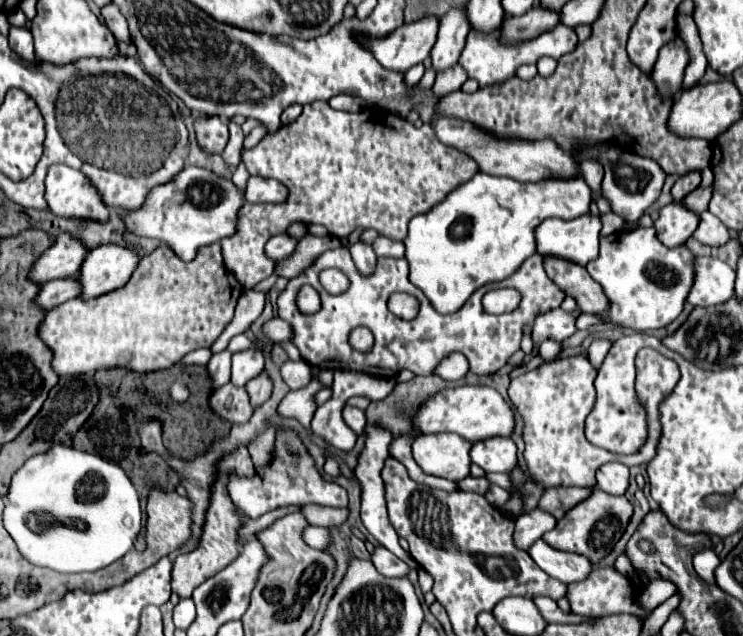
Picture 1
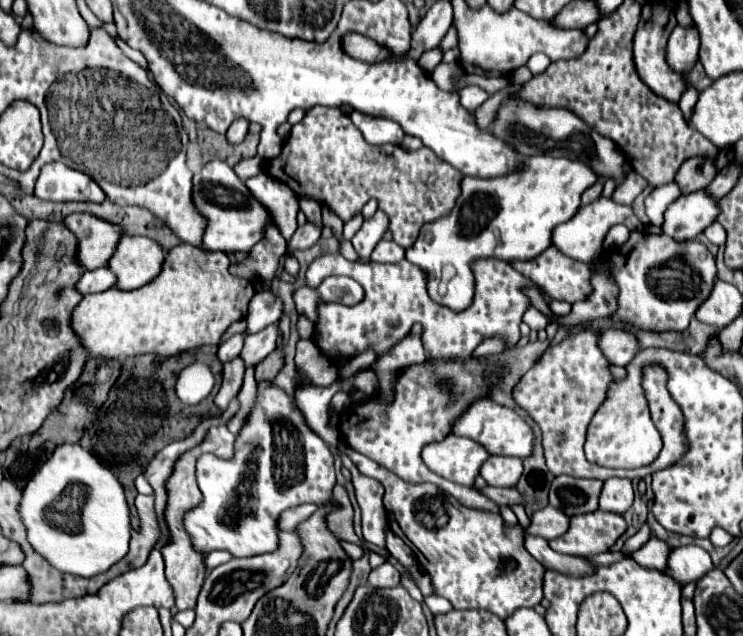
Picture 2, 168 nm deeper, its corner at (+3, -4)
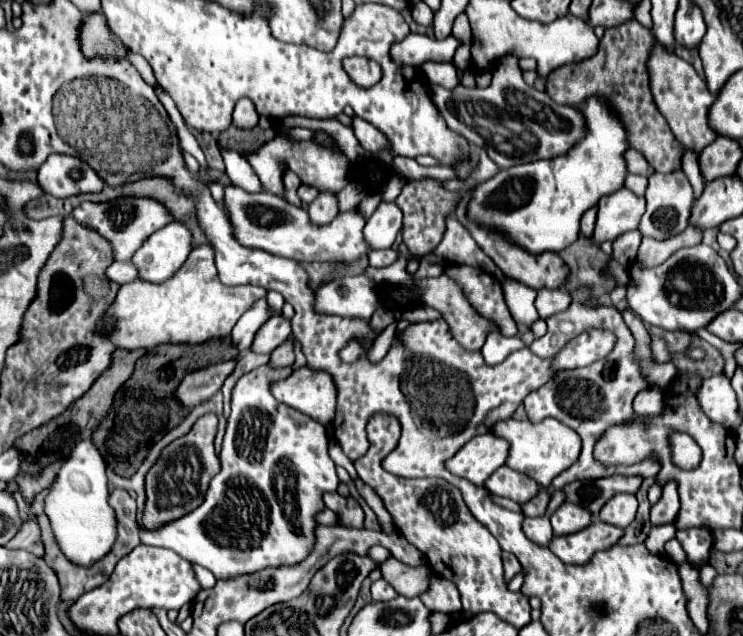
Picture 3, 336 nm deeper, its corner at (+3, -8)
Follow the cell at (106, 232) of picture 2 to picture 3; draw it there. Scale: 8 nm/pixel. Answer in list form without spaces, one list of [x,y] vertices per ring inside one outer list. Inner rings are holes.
[[[115,199],[113,203],[81,203],[73,209],[73,219],[77,219],[77,223],[85,227],[97,229],[101,237],[109,239],[115,261],[131,259],[131,255],[151,233],[171,223],[171,215],[165,211],[165,207],[151,199]]]

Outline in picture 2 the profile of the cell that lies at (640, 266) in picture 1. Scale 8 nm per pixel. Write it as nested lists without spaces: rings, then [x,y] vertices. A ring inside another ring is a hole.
[[[633,231],[611,261],[611,275],[621,289],[615,317],[643,331],[685,331],[717,281],[715,257],[699,241],[675,241],[667,235],[645,237],[643,231]]]

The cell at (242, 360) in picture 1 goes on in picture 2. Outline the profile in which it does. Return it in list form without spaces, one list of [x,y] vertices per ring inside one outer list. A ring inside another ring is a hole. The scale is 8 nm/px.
[[[267,325],[263,331],[249,335],[241,351],[241,359],[245,359],[245,365],[261,363],[275,349],[277,335],[279,335],[277,325]]]

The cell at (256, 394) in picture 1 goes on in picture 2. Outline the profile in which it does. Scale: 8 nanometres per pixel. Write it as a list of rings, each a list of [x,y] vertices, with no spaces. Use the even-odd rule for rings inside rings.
[[[277,347],[271,355],[267,355],[257,367],[255,367],[255,379],[275,379],[275,375],[281,371],[285,363],[285,353],[281,347]]]

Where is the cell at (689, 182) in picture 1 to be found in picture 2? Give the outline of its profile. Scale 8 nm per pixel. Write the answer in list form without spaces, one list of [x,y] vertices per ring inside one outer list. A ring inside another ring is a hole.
[[[691,157],[681,165],[675,181],[679,183],[683,193],[693,193],[693,191],[699,191],[701,187],[707,187],[715,179],[715,175],[717,175],[715,159]]]

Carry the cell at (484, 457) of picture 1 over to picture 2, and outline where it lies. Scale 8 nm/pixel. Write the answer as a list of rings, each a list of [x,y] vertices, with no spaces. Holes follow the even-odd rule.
[[[491,455],[481,467],[481,477],[487,481],[487,485],[493,487],[515,487],[521,473],[523,473],[521,459],[509,459],[499,455]]]

